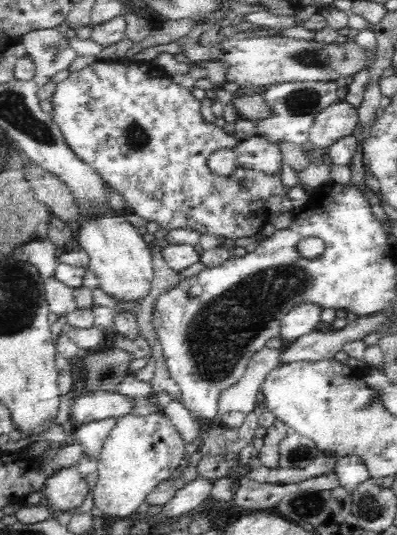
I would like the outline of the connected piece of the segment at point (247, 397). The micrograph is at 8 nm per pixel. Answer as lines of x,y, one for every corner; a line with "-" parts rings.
265,347
251,357
243,376
219,396
219,417
233,410
245,415
258,411
257,394
267,374
279,366
282,350

